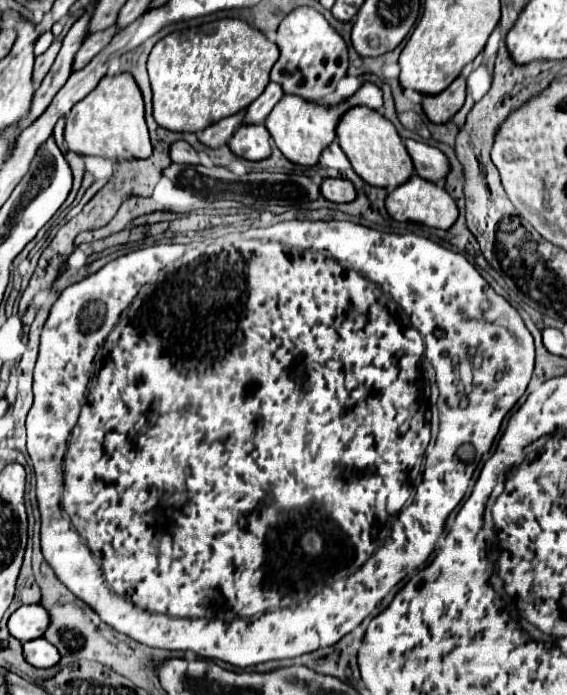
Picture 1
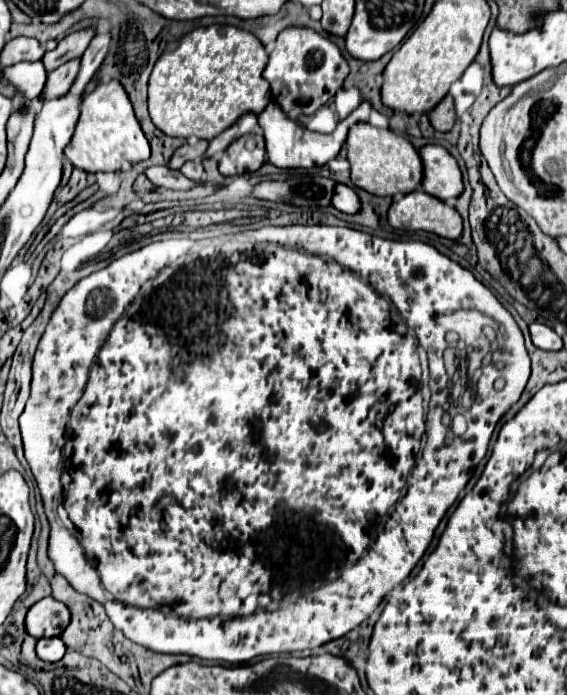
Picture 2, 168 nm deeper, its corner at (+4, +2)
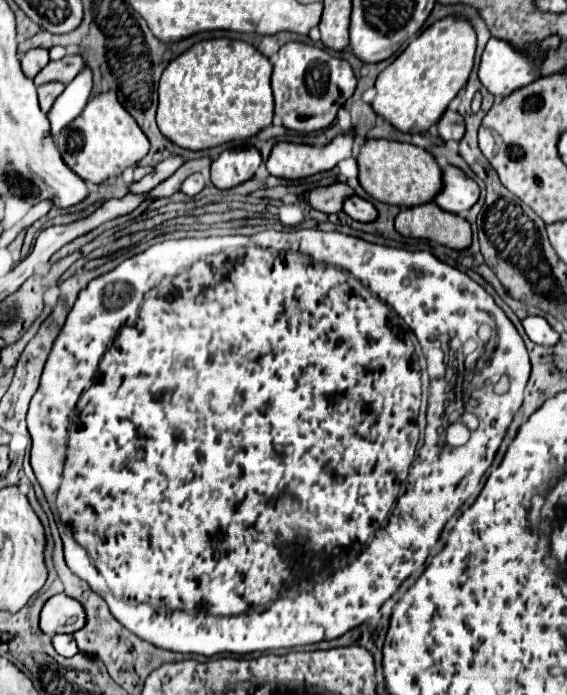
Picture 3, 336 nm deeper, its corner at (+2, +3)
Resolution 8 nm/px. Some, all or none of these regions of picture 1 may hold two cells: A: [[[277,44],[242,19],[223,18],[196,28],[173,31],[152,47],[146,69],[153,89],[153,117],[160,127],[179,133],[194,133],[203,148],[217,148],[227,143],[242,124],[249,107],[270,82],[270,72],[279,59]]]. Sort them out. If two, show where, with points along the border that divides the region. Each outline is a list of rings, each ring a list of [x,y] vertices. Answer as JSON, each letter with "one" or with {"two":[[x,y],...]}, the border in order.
{"A":{"two":[[245,108],[209,124],[196,134]]}}

